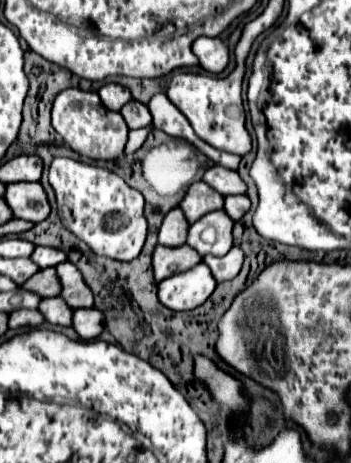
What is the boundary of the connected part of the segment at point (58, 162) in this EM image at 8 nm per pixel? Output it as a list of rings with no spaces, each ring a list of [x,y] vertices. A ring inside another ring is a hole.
[[[56,157],[48,169],[48,181],[56,193],[62,225],[78,235],[90,251],[102,257],[132,261],[142,251],[148,223],[144,219],[144,197],[112,169],[88,165],[68,157]]]

